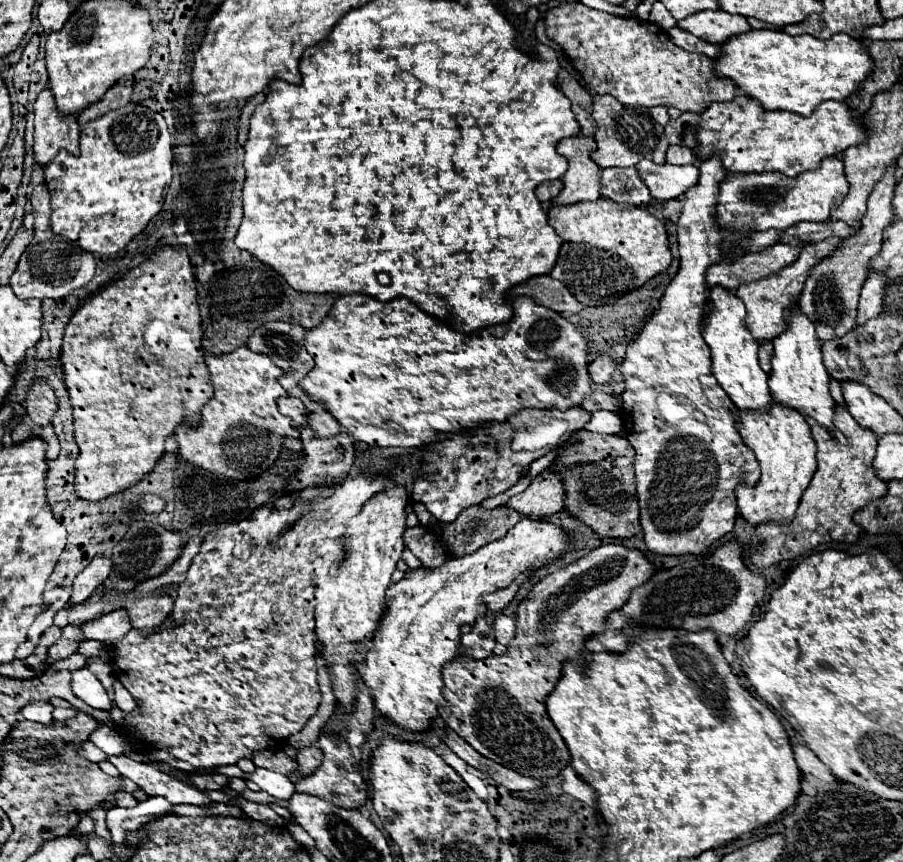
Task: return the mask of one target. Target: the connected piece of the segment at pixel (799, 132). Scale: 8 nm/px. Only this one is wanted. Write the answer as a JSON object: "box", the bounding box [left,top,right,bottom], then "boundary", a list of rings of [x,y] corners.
{"box":[694,95,866,177],"boundary":[[[738,95],[726,103],[710,103],[704,113],[700,115],[700,125],[696,129],[698,145],[694,155],[698,159],[708,159],[718,155],[722,167],[732,173],[784,173],[788,177],[796,177],[804,171],[820,167],[824,157],[832,157],[844,153],[850,145],[860,145],[866,141],[866,129],[860,121],[852,119],[852,111],[838,101],[826,101],[824,105],[816,107],[812,115],[804,117],[798,113],[784,113],[784,111],[766,111],[756,101],[748,99],[746,95]]]}

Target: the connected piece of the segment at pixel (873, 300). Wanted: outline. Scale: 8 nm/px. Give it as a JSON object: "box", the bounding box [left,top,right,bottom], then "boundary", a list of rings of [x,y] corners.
{"box":[856,273,886,325],"boundary":[[[880,273],[868,275],[868,279],[866,279],[864,287],[862,287],[862,293],[860,293],[856,325],[864,325],[868,319],[882,313],[884,287],[886,287],[886,277],[884,275],[880,275]]]}

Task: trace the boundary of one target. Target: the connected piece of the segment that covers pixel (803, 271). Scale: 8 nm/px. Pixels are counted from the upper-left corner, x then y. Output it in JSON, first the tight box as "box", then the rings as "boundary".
{"box":[736,239,842,343],"boundary":[[[826,239],[822,243],[804,247],[802,253],[798,255],[796,263],[788,265],[784,271],[780,271],[780,275],[772,275],[768,279],[760,279],[756,283],[748,283],[748,285],[736,289],[736,295],[740,295],[740,299],[744,299],[744,307],[748,311],[748,329],[752,331],[752,335],[756,335],[758,343],[772,341],[772,339],[776,339],[776,335],[780,335],[780,331],[786,329],[788,311],[794,307],[796,299],[800,297],[800,291],[804,289],[804,281],[810,275],[810,269],[816,267],[816,263],[822,263],[824,259],[828,259],[836,249],[840,249],[840,243],[842,243],[842,239]]]}

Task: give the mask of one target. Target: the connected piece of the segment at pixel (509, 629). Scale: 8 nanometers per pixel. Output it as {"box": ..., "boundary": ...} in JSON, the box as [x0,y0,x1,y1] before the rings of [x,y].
{"box":[494,615,514,647],"boundary":[[[498,615],[494,619],[494,635],[498,643],[508,647],[510,641],[514,639],[514,621],[508,615]]]}

